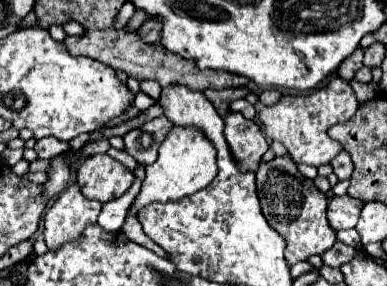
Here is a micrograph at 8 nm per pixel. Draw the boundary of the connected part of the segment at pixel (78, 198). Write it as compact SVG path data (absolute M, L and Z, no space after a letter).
M70 185L58 195L44 215L44 241L50 251L60 249L64 243L82 239L82 231L94 225L102 205L82 197L78 185Z

